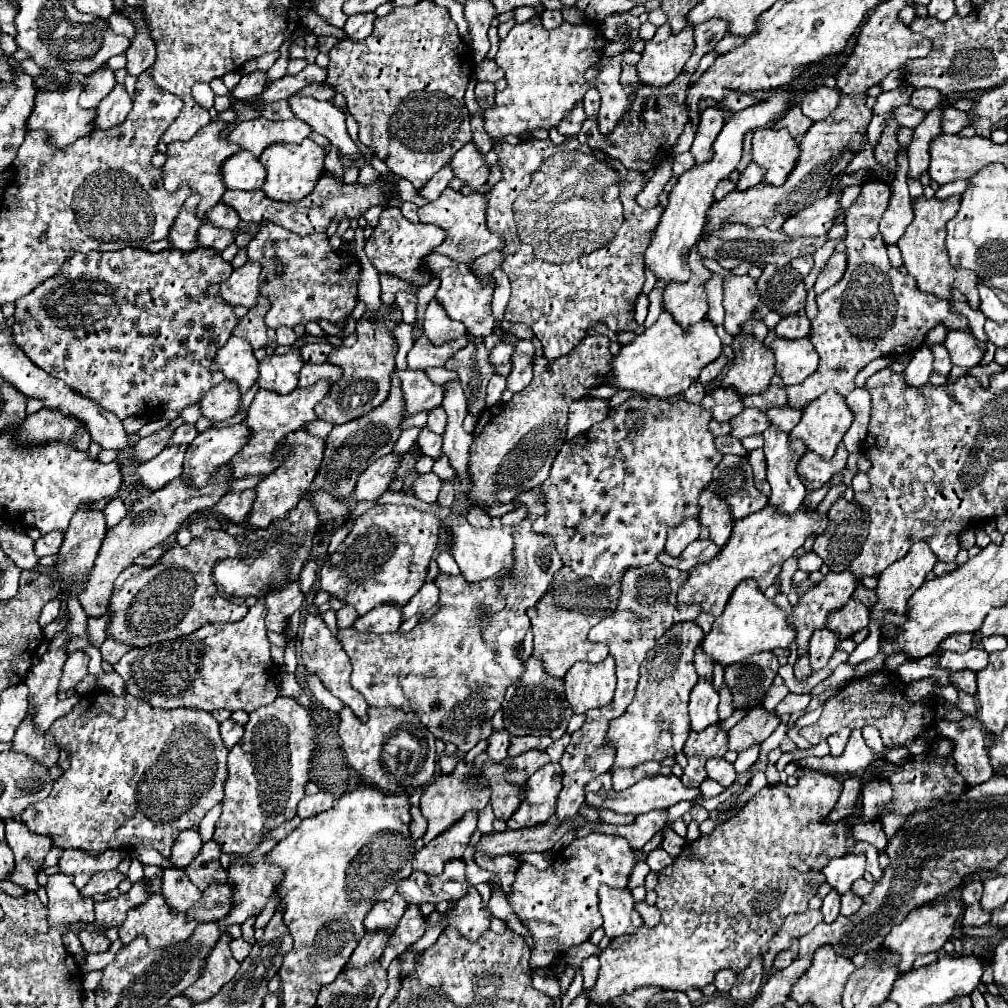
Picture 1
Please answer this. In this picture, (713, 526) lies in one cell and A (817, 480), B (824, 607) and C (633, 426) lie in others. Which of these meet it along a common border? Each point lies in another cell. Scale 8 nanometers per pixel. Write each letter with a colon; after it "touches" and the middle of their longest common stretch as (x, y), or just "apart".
A: apart
B: apart
C: touches (698, 502)

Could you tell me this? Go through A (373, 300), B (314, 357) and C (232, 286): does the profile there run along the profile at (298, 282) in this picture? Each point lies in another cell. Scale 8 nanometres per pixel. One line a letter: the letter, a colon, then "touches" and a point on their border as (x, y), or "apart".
A: touches (360, 273)
B: apart
C: touches (260, 273)

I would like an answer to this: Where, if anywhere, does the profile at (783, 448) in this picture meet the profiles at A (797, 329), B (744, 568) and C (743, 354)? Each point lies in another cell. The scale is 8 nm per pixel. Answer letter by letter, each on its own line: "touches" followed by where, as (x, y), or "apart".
A: apart
B: touches (784, 513)
C: apart

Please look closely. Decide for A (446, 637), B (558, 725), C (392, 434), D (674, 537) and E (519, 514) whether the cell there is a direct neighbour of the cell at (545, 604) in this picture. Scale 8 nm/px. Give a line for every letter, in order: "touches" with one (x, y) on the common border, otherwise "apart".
A: touches (541, 595)
B: touches (545, 669)
C: apart
D: apart
E: apart

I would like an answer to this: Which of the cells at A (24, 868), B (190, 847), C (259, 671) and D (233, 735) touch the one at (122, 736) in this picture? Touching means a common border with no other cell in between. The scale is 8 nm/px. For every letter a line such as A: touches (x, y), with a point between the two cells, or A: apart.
A: touches (36, 832)
B: touches (176, 838)
C: touches (166, 708)
D: touches (222, 738)

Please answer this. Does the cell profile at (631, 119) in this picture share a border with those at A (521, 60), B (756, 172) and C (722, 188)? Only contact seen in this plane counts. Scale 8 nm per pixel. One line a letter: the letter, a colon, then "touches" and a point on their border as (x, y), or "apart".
A: touches (627, 96)
B: apart
C: apart

